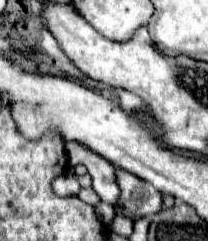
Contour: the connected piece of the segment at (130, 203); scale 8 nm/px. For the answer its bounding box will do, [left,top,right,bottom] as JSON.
[116,168,162,220]

